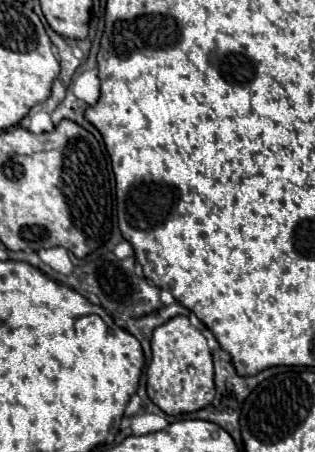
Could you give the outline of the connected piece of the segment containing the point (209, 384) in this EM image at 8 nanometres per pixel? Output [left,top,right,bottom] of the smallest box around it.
[147,316,215,414]

